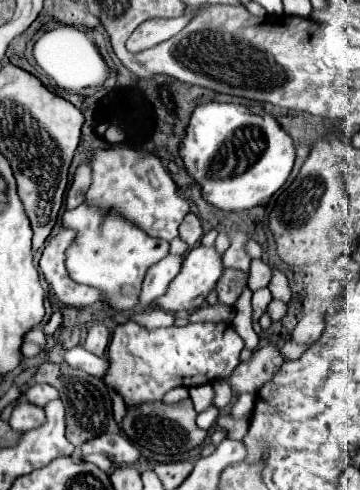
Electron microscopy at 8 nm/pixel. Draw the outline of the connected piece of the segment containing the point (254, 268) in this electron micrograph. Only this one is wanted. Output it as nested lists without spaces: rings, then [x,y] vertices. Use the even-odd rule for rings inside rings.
[[[251,260],[251,268],[249,268],[249,288],[257,290],[269,284],[271,278],[271,268],[263,262],[263,260]]]

